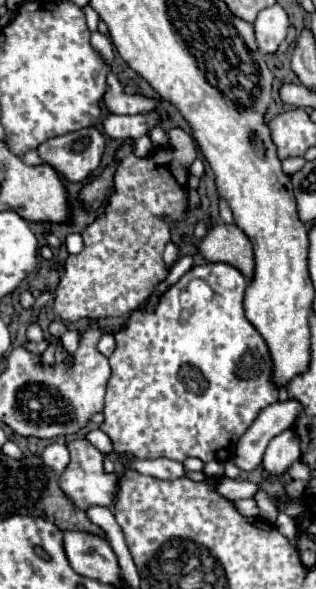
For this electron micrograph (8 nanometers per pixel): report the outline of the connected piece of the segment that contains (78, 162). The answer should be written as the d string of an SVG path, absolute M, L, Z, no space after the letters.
M91 126L43 142L37 148L37 154L45 164L51 164L65 180L81 182L99 166L103 148L103 134Z

